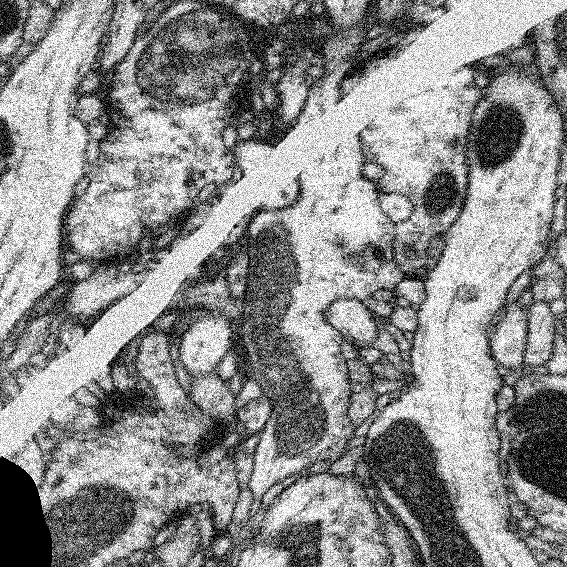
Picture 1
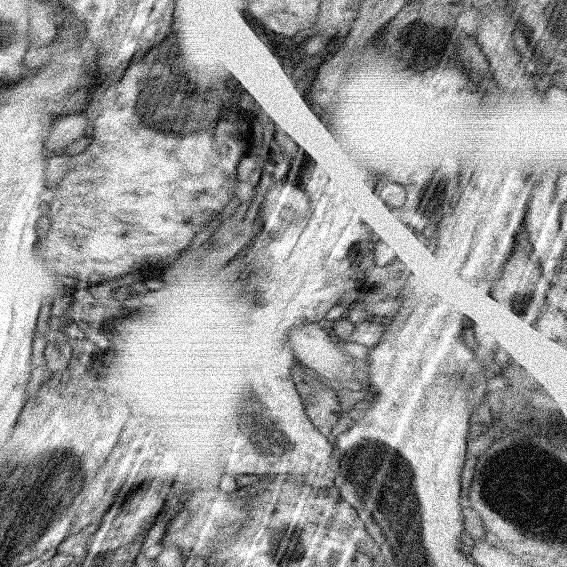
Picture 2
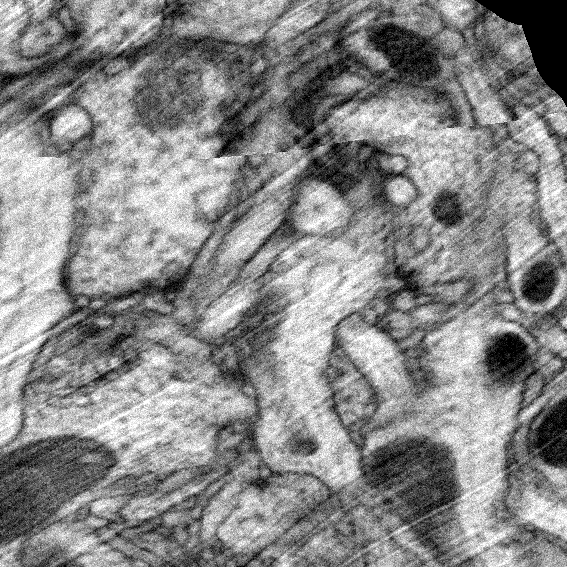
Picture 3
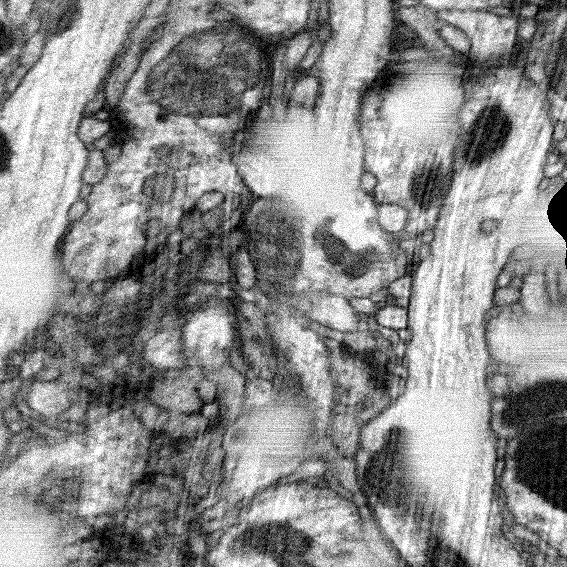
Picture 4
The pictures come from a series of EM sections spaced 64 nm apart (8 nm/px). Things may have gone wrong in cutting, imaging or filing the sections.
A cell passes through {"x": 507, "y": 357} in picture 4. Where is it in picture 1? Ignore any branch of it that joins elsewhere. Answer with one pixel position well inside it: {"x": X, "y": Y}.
{"x": 509, "y": 343}

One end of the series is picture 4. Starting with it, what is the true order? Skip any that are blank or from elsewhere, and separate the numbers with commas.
4, 1, 2, 3

